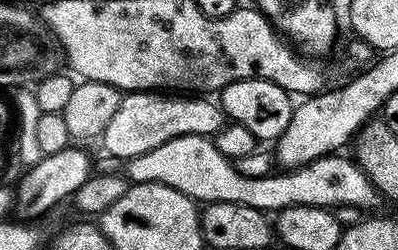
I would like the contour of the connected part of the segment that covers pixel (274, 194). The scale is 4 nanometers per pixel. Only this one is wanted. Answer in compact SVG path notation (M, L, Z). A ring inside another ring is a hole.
M187 134L134 154L128 160L131 162L125 168L125 176L128 182L136 185L161 183L165 187L173 187L173 191L181 191L181 195L189 195L197 203L241 203L245 207L261 209L268 215L278 214L279 210L294 205L316 205L332 211L354 205L360 211L367 211L375 200L380 200L379 190L367 172L350 156L339 156L343 155L329 153L326 157L318 157L308 165L302 165L300 169L272 171L265 177L254 177L241 175L235 162L217 151L211 137Z

